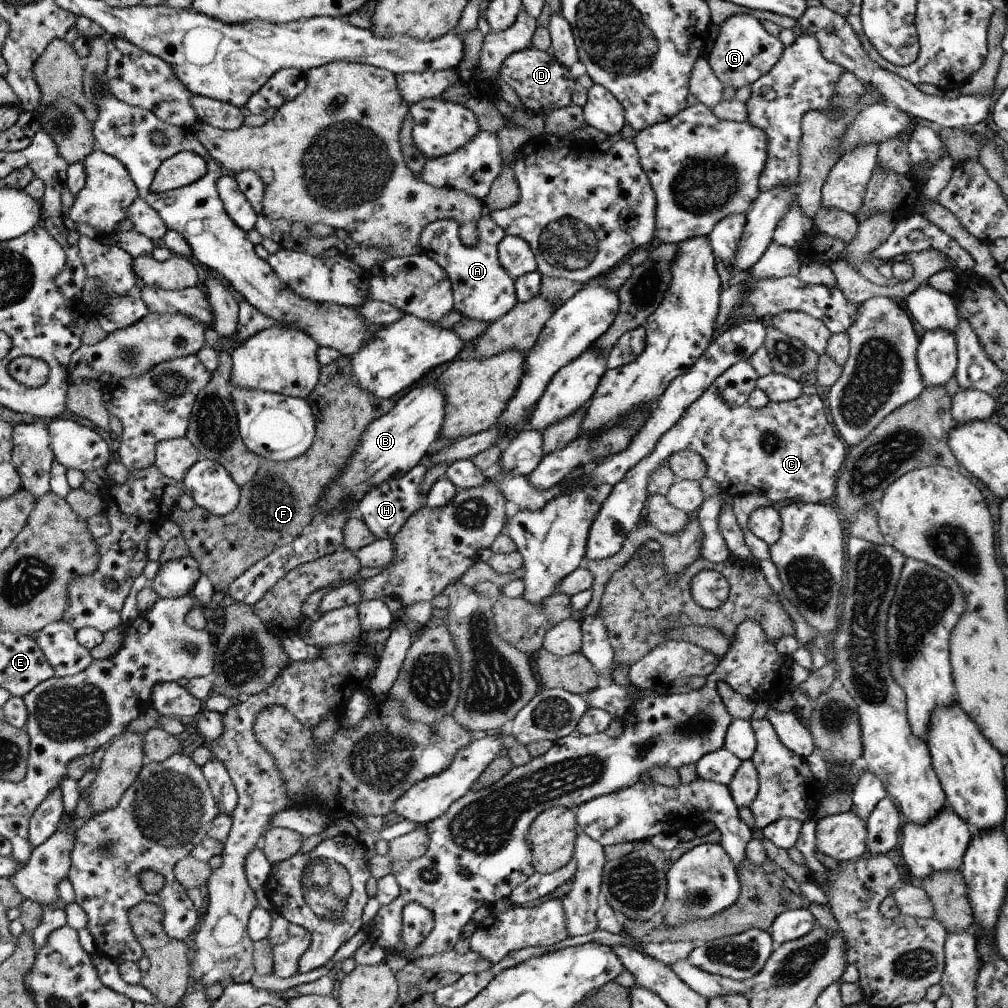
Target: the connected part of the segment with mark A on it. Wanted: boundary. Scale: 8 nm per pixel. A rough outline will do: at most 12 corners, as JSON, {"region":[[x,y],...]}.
{"region":[[486,211],[478,244],[455,220],[421,232],[446,271],[454,308],[492,324],[519,300],[497,246],[507,234]]}

